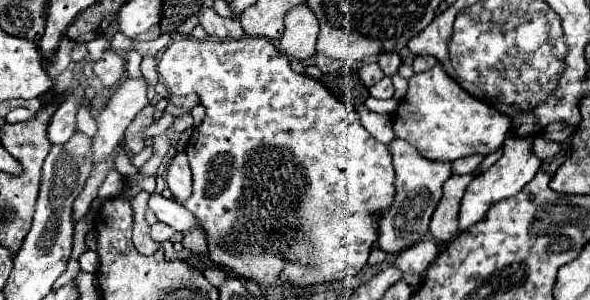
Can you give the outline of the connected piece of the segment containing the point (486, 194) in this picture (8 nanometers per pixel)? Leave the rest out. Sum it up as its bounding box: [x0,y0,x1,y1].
[458,137,540,233]

